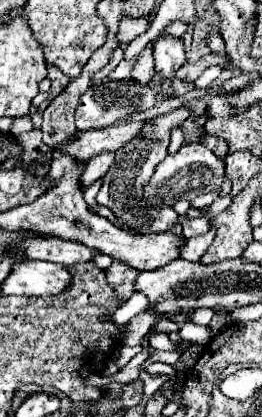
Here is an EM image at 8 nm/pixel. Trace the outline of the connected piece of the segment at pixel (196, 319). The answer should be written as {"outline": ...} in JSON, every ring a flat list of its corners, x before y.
{"outline":[[198,308,191,317,191,321,198,325,208,326,214,314,211,308]]}

